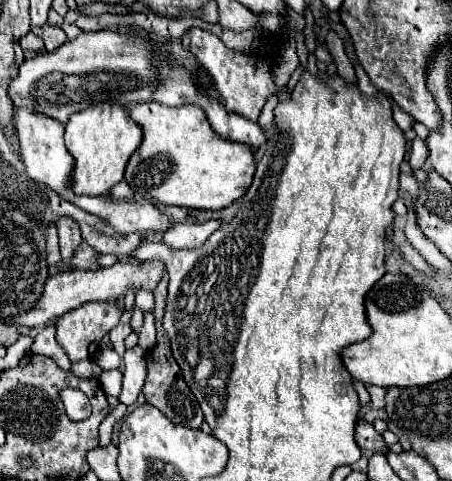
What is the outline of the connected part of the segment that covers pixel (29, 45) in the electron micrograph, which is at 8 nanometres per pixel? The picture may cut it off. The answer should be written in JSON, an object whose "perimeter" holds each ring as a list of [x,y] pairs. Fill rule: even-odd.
{"perimeter":[[[25,34],[21,40],[19,40],[19,44],[21,44],[21,48],[25,50],[25,52],[37,52],[37,50],[41,50],[43,48],[43,40],[39,38],[39,36],[35,36],[35,34]]]}

